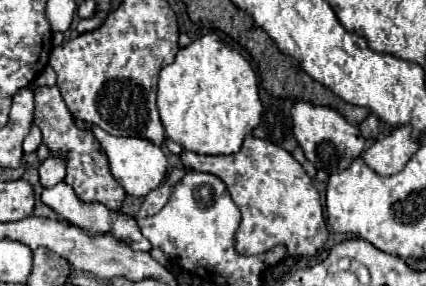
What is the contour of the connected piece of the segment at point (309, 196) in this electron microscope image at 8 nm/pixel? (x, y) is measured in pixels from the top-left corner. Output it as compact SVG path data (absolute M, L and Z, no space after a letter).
M246 136L244 146L236 156L200 156L182 152L180 158L188 170L214 174L226 184L234 204L242 212L242 222L234 238L238 254L254 256L268 252L274 246L284 246L292 258L314 256L328 240L320 194L314 188L312 178L284 148L268 140Z

